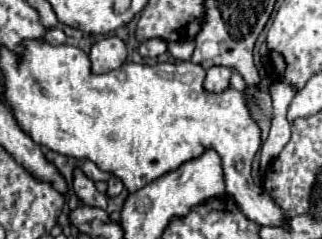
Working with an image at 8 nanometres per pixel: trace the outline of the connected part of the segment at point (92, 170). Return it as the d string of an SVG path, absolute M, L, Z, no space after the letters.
M84 160L84 164L82 164L82 170L86 172L86 176L88 178L92 178L94 182L98 182L98 180L108 180L108 172L104 172L104 170L100 170L92 160Z

